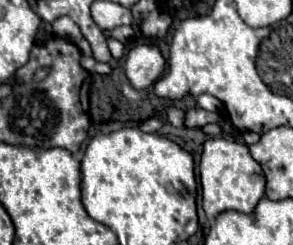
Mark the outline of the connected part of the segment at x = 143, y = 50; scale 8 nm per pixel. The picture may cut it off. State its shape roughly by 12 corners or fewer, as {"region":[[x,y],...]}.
{"region":[[136,45],[126,75],[136,89],[150,87],[164,71],[154,45]]}

